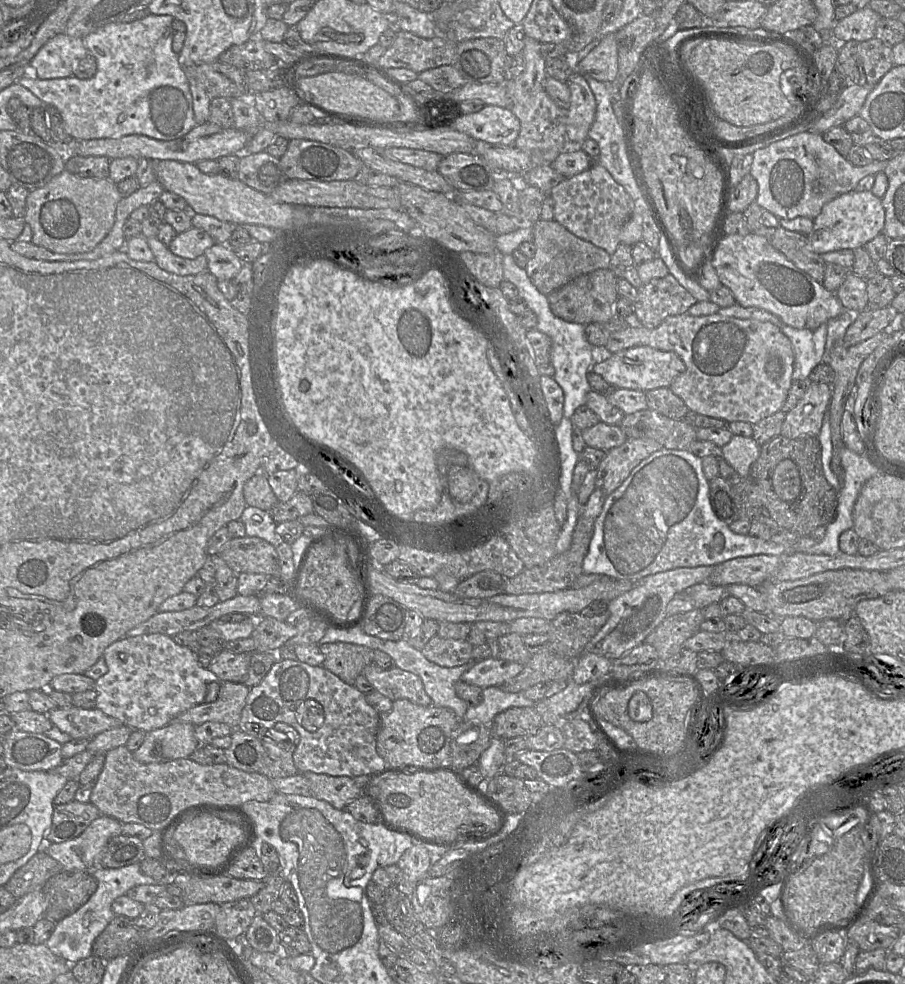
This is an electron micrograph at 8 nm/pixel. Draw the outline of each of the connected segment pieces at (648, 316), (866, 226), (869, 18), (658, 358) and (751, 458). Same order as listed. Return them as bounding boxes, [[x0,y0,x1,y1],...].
[[634,273,698,329],[807,191,885,255],[833,5,881,43],[592,346,685,392],[721,435,760,477]]

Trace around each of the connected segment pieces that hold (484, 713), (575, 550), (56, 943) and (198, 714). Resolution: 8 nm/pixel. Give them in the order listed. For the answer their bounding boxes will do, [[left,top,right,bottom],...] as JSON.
[[461,686,535,724],[504,516,595,595],[45,864,157,965],[170,682,250,729]]

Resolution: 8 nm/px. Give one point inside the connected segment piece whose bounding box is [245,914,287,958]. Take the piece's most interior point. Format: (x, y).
(262, 937)

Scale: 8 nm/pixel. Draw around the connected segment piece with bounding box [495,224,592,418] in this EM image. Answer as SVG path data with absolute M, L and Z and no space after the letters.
M522 224L513 232L496 235L496 250L503 256L503 279L514 284L527 308L532 310L537 316L536 329L548 335L552 340L550 352L550 363L555 369L553 379L561 387L564 393L563 414L566 418L571 418L575 410L586 403L586 395L592 390L587 380L587 373L592 361L592 345L585 337L585 325L569 323L556 317L550 310L547 295L540 293L529 279L526 270L520 268L515 263L512 253L519 248L523 242L532 242L532 225Z

